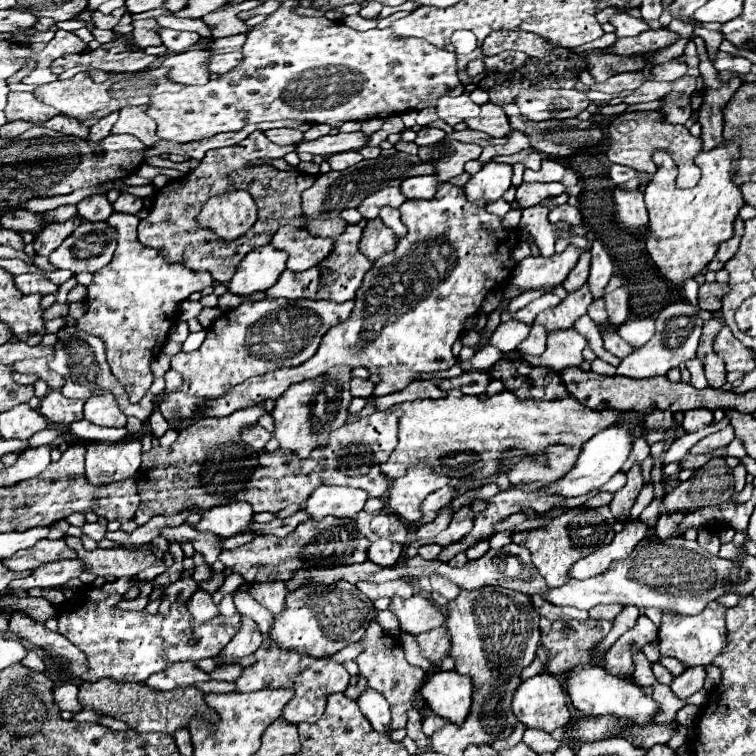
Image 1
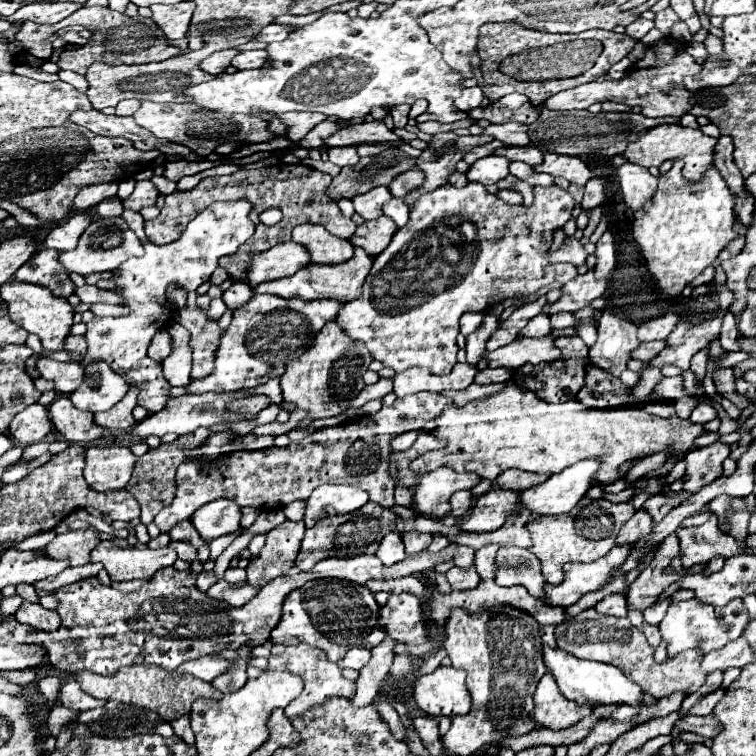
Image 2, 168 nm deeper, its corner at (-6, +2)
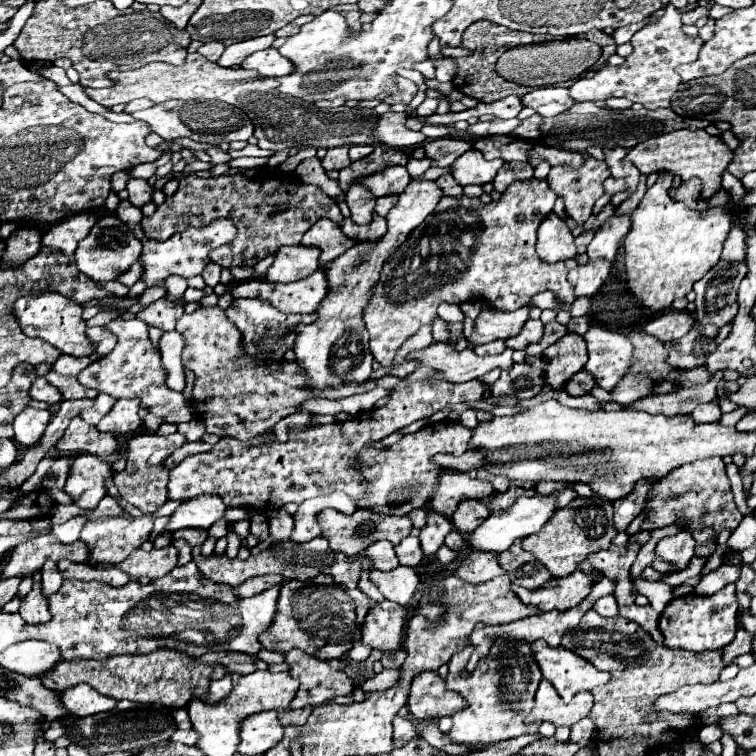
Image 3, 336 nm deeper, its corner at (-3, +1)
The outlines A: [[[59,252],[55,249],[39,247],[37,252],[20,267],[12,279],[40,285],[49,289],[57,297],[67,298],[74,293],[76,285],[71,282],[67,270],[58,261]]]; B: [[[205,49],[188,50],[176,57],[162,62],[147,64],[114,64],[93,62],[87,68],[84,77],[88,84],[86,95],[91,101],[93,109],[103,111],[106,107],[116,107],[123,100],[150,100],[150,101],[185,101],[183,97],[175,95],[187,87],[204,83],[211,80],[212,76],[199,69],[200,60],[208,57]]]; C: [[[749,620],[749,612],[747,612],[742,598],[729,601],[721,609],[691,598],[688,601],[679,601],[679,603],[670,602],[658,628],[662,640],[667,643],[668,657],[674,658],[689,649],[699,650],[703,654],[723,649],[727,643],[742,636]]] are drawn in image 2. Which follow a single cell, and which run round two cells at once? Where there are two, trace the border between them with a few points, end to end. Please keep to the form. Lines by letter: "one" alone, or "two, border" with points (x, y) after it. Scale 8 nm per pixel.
A: one
B: one
C: one

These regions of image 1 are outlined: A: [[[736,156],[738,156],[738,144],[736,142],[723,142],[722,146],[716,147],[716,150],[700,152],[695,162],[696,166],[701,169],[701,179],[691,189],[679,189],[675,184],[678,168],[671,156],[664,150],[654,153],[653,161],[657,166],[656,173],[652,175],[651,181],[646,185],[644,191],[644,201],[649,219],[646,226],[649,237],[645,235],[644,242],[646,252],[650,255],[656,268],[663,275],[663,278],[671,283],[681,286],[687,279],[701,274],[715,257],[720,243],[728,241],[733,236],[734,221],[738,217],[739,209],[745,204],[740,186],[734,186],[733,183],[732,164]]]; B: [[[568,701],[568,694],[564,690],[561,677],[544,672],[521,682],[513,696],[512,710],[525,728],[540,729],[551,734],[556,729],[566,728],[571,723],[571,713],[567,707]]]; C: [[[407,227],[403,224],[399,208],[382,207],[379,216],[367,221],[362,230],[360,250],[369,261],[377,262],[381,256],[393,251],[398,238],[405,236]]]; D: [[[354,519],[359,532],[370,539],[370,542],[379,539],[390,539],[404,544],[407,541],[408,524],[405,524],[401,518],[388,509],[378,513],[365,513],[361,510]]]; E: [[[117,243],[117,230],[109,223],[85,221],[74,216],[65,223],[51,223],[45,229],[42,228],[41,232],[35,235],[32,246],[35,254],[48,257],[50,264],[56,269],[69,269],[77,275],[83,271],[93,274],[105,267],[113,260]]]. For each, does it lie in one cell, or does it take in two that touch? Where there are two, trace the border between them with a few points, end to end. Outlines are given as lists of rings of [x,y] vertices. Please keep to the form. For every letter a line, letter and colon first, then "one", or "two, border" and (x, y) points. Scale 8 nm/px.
A: one
B: one
C: two, border (379, 216), (388, 227), (397, 238)
D: one
E: two, border (82, 220), (80, 225), (48, 256)

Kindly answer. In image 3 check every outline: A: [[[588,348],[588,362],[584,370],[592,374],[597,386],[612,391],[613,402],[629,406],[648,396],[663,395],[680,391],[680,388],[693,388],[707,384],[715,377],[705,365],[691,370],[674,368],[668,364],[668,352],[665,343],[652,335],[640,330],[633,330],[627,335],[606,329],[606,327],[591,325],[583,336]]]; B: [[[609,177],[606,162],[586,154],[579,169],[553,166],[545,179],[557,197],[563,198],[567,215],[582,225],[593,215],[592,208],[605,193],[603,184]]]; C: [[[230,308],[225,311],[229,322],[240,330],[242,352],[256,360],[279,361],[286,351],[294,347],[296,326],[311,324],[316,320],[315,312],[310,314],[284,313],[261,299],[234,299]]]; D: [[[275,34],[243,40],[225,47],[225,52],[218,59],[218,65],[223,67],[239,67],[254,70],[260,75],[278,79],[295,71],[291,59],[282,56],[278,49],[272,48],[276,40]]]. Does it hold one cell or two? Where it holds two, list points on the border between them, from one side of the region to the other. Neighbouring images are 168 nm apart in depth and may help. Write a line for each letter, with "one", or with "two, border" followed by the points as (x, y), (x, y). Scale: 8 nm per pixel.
A: two, border (627, 335), (626, 337), (632, 347), (630, 365), (627, 368), (627, 372), (610, 390)
B: one
C: one
D: two, border (271, 48), (267, 47), (251, 53), (240, 65)

